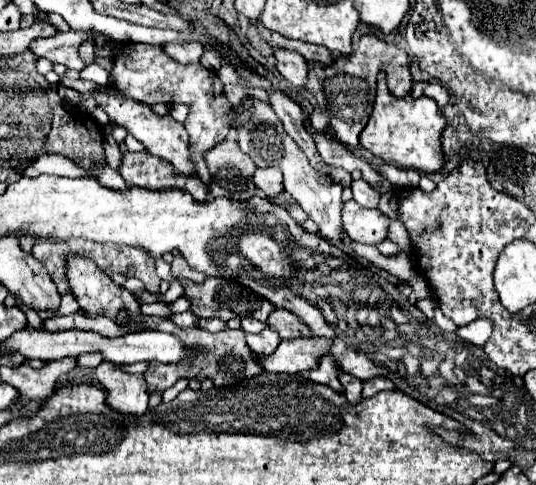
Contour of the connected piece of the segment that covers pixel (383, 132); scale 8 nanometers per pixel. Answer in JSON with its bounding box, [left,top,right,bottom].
[361,74,447,174]

